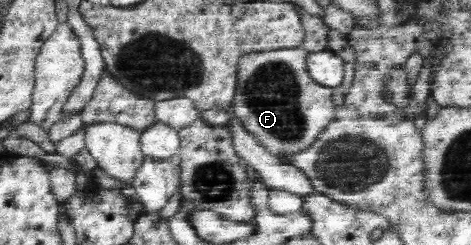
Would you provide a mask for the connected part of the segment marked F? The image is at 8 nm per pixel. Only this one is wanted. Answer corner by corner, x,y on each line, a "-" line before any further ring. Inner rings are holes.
293,46
289,49
274,49
266,52
253,52
241,57
239,73
237,73
237,87
232,101
234,114
242,119
242,124
249,134
255,137
261,148
269,154
285,160
289,156
305,151
314,144
320,133
335,119
337,106
331,102
333,88
315,83
307,70
307,59
311,51
302,46

